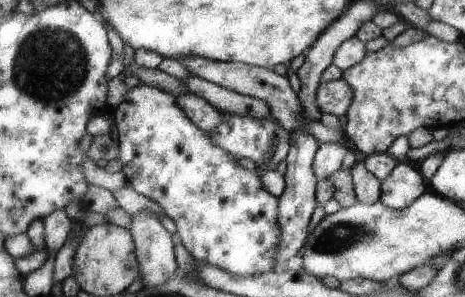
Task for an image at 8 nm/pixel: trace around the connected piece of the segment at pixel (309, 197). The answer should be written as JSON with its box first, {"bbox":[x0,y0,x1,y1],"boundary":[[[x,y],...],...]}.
{"bbox":[274,128,323,272],"boundary":[[[305,128],[290,132],[290,135],[293,143],[286,159],[288,170],[285,173],[288,188],[281,196],[281,221],[285,230],[285,236],[283,237],[283,245],[278,257],[278,264],[274,270],[278,272],[288,270],[295,263],[298,250],[306,244],[306,240],[310,236],[310,222],[312,222],[314,210],[316,210],[316,206],[319,204],[317,201],[317,190],[321,178],[315,171],[315,158],[323,144],[318,137],[315,137],[314,134]]]}

